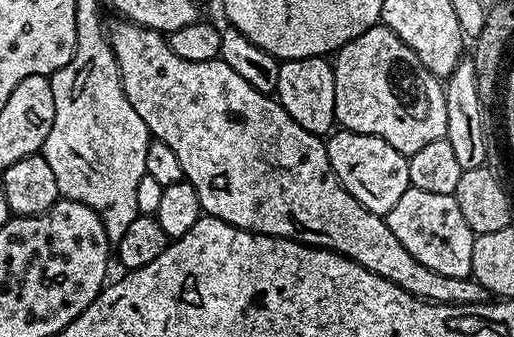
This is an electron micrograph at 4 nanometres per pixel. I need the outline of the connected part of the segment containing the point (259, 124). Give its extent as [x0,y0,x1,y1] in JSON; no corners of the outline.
[106,18,490,304]

